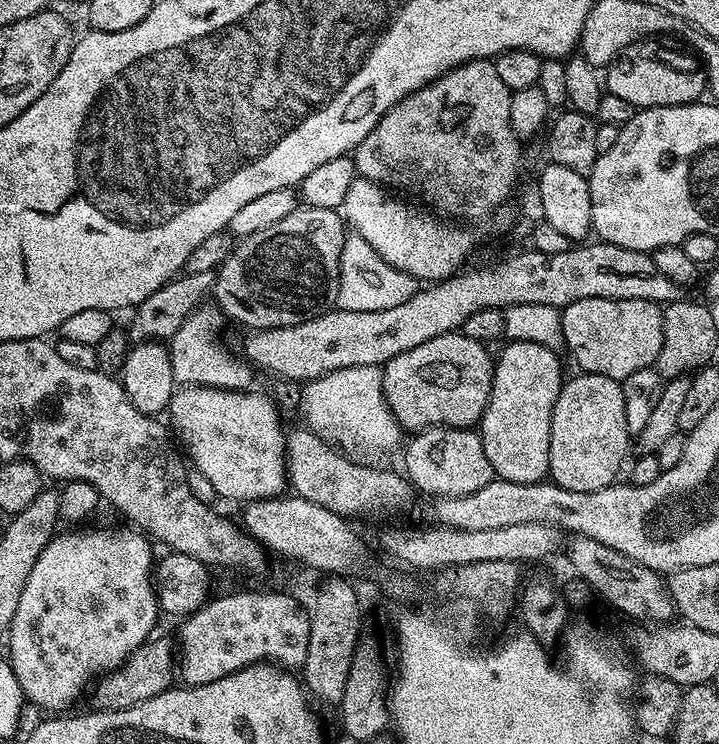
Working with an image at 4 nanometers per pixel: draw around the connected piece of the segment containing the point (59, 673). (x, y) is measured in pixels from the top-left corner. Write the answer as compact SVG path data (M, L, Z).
M68 530L72 532L68 532L63 536L63 534L57 534L53 536L52 541L46 545L46 547L42 550L42 554L38 554L38 562L34 562L34 570L30 570L30 578L26 578L26 586L22 586L22 598L18 598L18 610L14 614L14 618L12 619L12 626L8 630L8 634L6 637L6 643L8 643L8 649L6 649L6 655L8 661L12 664L12 669L14 670L14 674L18 678L18 686L22 686L22 690L24 691L25 701L29 705L35 706L37 709L43 710L45 708L45 713L48 714L64 714L69 711L68 708L72 703L75 702L76 699L79 698L80 695L83 694L84 691L89 691L90 685L93 683L94 678L99 678L104 675L105 672L113 672L114 669L120 668L125 664L131 655L134 654L138 649L143 647L144 644L147 644L150 637L153 635L152 632L156 628L156 619L162 616L160 611L160 604L156 600L156 585L154 583L154 559L152 560L152 547L154 547L153 541L149 539L145 533L139 530L128 530L132 532L80 532L84 530Z

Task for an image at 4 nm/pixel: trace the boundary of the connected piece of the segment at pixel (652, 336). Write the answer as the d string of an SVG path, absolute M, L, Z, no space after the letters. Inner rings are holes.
M578 298L578 302L570 302L560 313L562 318L562 334L564 335L563 347L568 348L570 355L576 359L577 369L580 372L589 372L590 374L602 374L606 378L614 378L618 381L624 381L630 378L630 374L634 374L637 370L650 368L655 365L658 358L658 350L662 350L662 318L664 317L664 309L659 304L650 302L649 300L611 300L610 298Z

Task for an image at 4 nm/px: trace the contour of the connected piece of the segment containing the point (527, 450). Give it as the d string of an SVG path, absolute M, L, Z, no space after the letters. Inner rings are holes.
M513 340L505 345L500 357L495 357L490 398L478 425L482 450L486 450L486 458L499 479L519 484L539 484L548 476L550 466L550 418L554 418L554 402L558 402L562 383L560 360L553 349L538 346L538 342Z

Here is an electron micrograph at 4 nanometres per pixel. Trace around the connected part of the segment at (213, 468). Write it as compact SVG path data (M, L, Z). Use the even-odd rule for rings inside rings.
M180 386L173 391L172 401L168 403L166 416L172 419L171 431L178 440L180 435L179 443L191 467L210 478L210 486L214 486L217 497L225 496L228 500L240 500L239 502L271 500L273 496L285 495L289 487L286 427L284 428L283 422L280 421L282 412L271 395L263 396L256 391L231 392L225 388Z

